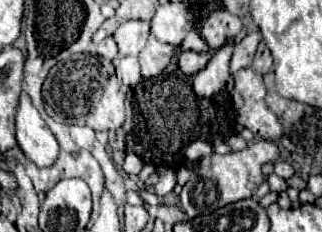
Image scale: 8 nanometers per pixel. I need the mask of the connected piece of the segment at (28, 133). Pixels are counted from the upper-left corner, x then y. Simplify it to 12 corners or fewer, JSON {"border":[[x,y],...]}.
{"border":[[20,92],[16,140],[36,166],[52,166],[58,142]]}

